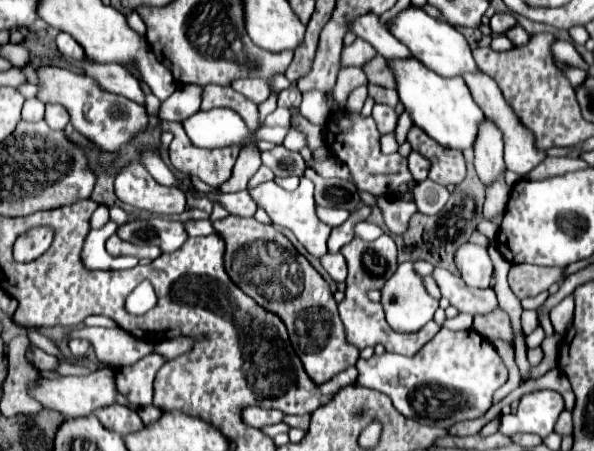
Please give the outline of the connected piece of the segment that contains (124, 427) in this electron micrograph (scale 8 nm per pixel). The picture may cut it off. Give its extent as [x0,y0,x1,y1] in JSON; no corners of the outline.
[94,405,144,435]

